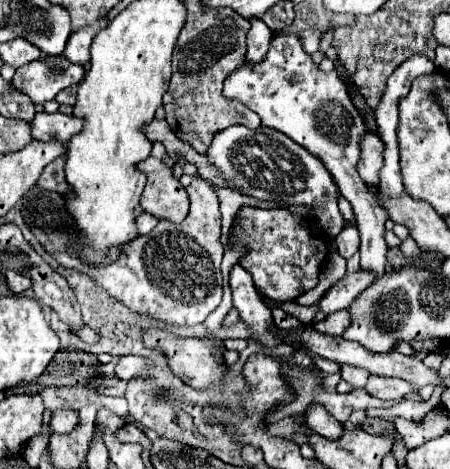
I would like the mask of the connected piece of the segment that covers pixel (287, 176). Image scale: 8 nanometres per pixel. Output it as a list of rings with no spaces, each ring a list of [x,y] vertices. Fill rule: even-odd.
[[[228,126],[214,134],[212,144],[204,156],[206,162],[216,168],[226,188],[242,196],[274,202],[278,206],[308,206],[314,210],[322,228],[330,236],[340,234],[342,228],[338,228],[338,184],[314,154],[298,146],[282,132],[264,126],[260,126],[258,130],[248,130],[246,126]]]

